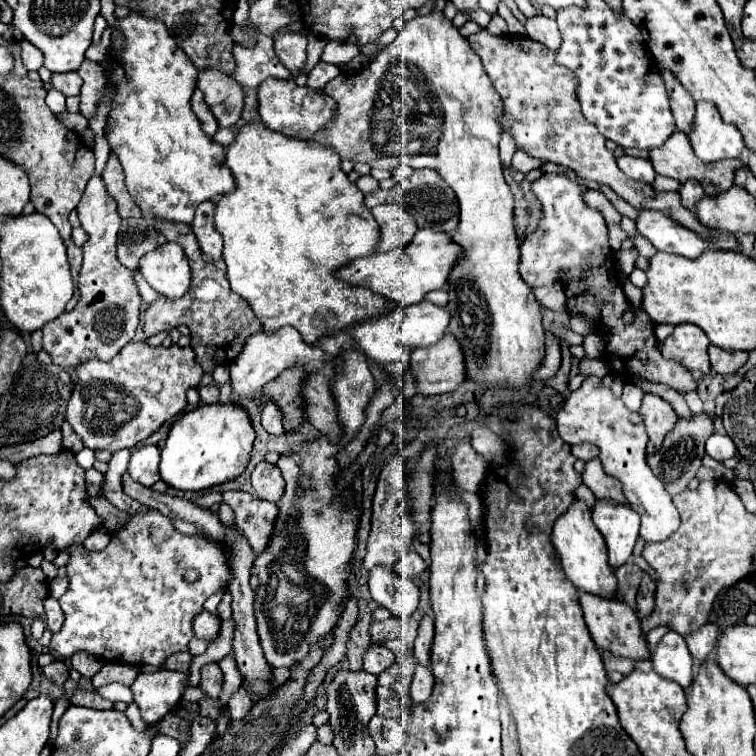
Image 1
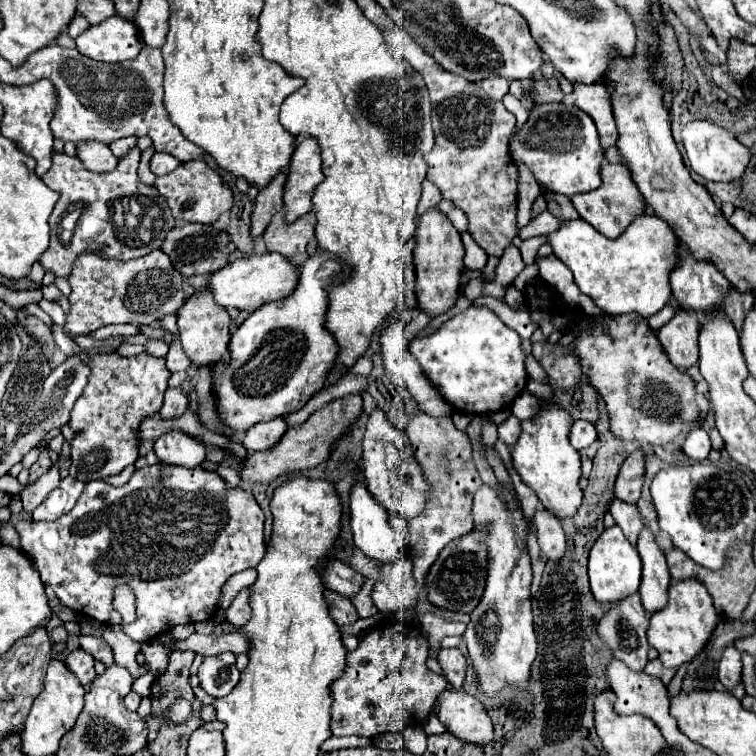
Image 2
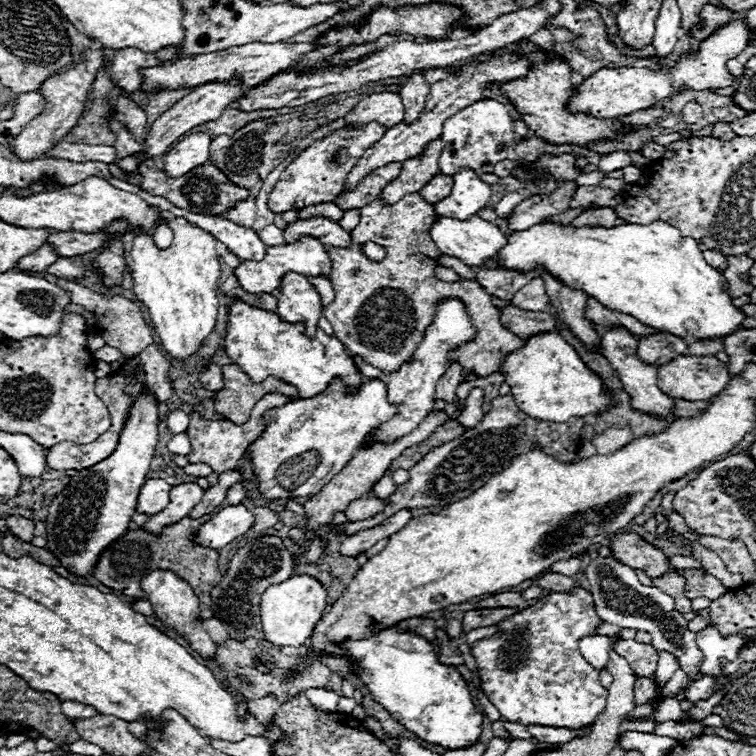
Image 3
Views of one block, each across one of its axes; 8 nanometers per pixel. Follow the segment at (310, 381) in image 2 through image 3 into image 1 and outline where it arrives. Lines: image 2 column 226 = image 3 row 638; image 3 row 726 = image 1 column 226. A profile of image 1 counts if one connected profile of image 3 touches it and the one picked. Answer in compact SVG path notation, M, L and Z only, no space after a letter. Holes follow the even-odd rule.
M198 406L190 412L184 412L172 424L166 446L162 448L160 476L176 490L198 492L210 486L220 486L238 478L246 470L254 438L256 434L250 418L240 406Z

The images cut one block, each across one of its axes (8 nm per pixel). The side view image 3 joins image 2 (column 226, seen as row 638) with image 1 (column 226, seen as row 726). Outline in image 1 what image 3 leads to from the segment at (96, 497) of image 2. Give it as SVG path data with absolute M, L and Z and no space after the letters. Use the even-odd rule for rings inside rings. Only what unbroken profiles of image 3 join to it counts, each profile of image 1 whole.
M148 510L148 512L142 512L142 514L136 514L130 518L130 522L112 534L112 540L110 544L102 550L102 552L88 552L84 550L80 544L76 546L70 546L66 548L70 552L70 560L66 564L66 574L68 574L68 590L64 592L64 596L60 598L60 606L62 606L62 612L66 616L62 628L58 634L52 634L52 640L50 640L50 648L60 656L60 658L70 658L74 652L78 650L86 650L94 656L100 656L102 660L114 660L114 662L124 662L124 664L152 664L152 666L158 666L162 668L162 664L166 662L166 658L174 652L182 652L186 650L186 644L194 638L194 632L192 632L192 618L202 610L204 606L204 600L212 594L216 594L220 588L226 588L228 586L228 580L232 578L230 574L230 568L228 568L228 554L224 552L222 544L220 542L214 542L212 538L206 538L206 536L184 536L180 534L172 522L168 522L168 518L164 514L160 514L158 510ZM186 568L196 568L200 572L200 578L196 582L186 582L184 580L184 570Z

